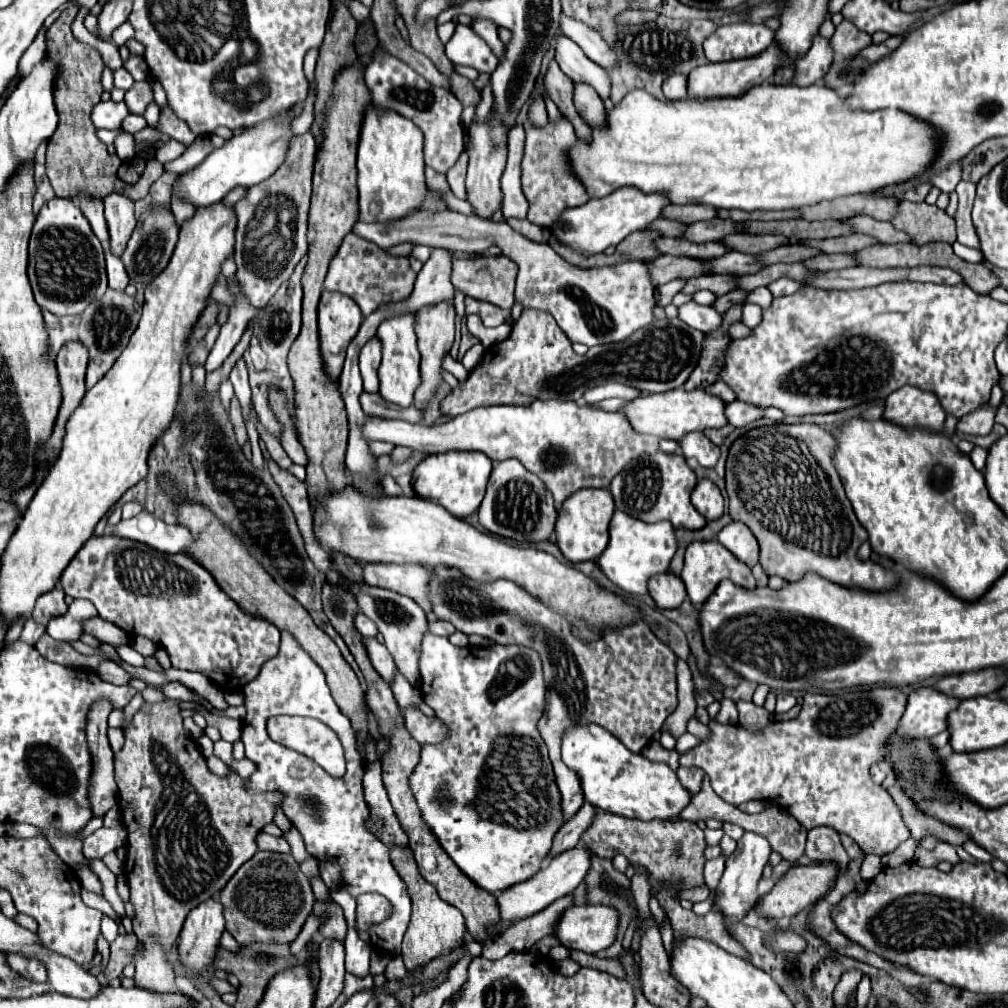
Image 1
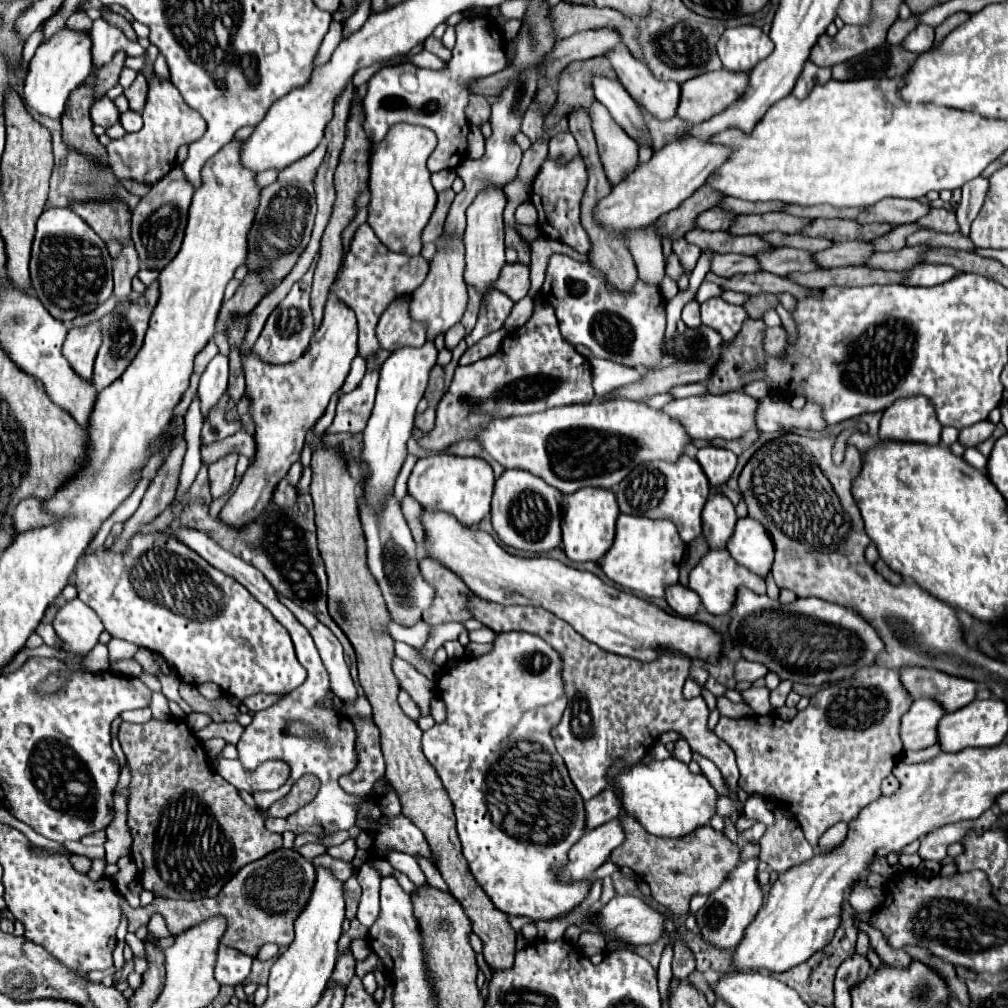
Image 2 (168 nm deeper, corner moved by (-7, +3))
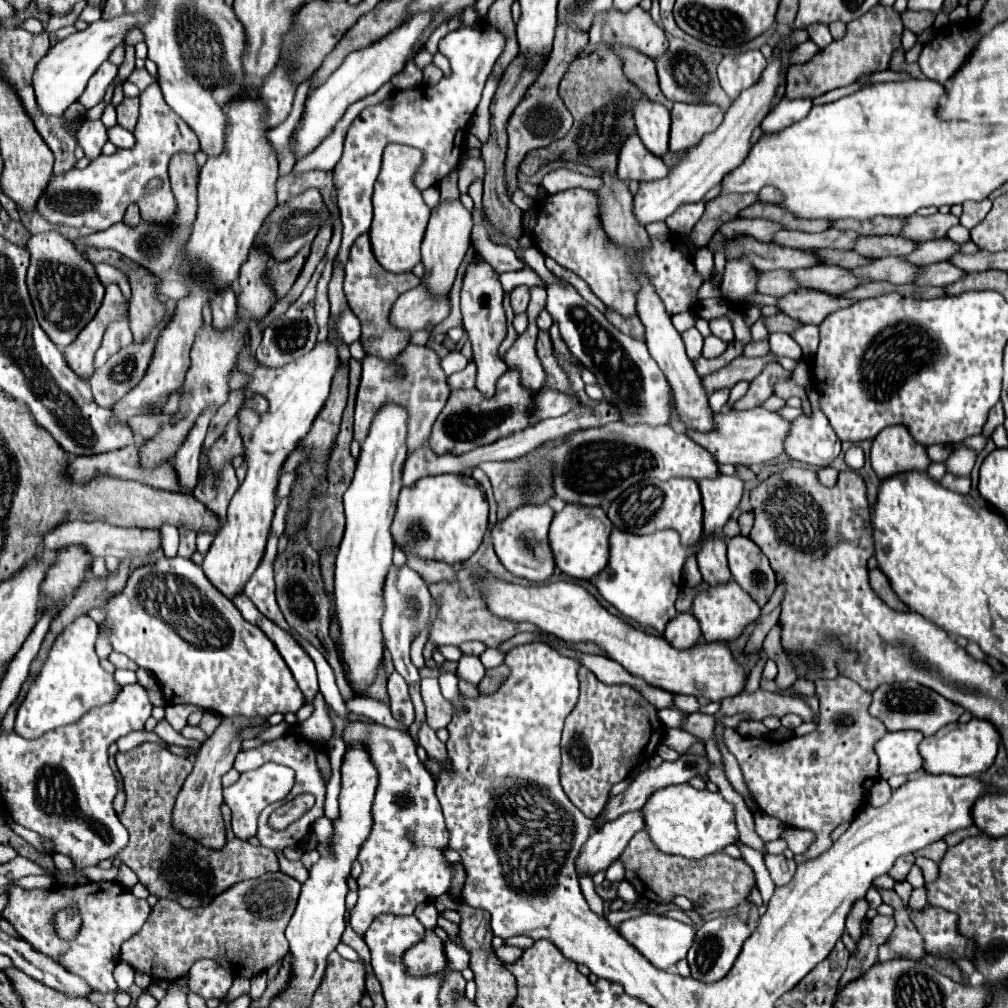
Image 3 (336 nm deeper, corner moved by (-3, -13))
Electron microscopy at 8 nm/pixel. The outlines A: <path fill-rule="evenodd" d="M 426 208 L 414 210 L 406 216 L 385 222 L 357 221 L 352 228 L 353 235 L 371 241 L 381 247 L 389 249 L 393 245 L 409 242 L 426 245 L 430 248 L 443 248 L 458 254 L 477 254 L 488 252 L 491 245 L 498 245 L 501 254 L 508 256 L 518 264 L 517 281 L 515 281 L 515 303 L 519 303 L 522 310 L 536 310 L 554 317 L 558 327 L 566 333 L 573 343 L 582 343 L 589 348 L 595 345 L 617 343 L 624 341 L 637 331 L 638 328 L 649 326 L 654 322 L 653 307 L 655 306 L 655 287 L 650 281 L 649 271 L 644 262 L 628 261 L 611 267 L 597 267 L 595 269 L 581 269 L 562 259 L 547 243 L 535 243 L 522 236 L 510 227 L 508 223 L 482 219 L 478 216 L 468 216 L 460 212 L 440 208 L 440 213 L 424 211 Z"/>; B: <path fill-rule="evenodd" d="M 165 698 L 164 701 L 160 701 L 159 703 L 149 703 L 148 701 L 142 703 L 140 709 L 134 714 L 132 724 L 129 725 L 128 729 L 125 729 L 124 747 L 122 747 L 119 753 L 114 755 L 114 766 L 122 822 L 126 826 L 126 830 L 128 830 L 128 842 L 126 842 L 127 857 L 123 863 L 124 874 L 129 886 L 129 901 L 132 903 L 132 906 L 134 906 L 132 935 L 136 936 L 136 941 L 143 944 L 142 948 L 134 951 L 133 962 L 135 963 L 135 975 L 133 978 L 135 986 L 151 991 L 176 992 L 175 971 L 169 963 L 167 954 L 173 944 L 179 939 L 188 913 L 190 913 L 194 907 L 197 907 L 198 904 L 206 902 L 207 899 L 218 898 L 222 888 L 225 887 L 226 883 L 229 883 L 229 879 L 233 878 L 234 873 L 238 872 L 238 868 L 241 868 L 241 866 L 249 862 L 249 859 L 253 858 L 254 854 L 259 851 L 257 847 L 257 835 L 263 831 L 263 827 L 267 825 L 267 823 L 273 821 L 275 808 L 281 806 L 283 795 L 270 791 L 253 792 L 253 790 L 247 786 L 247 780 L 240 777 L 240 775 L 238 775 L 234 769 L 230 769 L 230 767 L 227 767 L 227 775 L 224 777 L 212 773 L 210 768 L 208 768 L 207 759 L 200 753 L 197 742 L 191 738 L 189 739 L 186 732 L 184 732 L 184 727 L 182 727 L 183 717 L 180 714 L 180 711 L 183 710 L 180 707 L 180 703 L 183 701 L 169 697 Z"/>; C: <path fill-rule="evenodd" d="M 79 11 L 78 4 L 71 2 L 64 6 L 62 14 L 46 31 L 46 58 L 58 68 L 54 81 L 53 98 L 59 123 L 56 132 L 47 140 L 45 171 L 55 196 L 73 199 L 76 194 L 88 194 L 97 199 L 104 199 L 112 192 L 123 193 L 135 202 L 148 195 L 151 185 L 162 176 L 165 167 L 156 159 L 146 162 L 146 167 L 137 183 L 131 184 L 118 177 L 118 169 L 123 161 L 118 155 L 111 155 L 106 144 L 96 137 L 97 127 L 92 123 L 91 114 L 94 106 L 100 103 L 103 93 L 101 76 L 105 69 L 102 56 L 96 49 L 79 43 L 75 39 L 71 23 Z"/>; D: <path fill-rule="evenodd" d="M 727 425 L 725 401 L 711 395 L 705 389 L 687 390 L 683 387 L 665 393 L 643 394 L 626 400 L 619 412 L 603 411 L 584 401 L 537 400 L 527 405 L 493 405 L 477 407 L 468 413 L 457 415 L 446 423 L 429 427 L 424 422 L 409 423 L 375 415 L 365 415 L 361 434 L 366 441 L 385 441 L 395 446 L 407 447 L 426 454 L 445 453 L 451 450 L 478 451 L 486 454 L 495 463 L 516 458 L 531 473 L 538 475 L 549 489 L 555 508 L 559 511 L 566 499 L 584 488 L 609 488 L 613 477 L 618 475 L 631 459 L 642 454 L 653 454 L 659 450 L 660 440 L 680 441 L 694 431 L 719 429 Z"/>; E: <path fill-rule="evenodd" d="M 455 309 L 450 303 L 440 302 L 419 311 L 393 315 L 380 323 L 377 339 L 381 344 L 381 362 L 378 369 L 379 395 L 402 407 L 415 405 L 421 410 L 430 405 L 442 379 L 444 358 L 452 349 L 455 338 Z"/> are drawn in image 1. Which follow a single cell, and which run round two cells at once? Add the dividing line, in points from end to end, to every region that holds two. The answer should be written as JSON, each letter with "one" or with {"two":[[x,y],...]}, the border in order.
{"A":"one","B":"one","C":"one","D":{"two":[[619,412],[638,432],[661,438]]},"E":{"two":[[415,314],[414,326],[420,354],[418,365],[420,381],[413,393],[413,404]]}}

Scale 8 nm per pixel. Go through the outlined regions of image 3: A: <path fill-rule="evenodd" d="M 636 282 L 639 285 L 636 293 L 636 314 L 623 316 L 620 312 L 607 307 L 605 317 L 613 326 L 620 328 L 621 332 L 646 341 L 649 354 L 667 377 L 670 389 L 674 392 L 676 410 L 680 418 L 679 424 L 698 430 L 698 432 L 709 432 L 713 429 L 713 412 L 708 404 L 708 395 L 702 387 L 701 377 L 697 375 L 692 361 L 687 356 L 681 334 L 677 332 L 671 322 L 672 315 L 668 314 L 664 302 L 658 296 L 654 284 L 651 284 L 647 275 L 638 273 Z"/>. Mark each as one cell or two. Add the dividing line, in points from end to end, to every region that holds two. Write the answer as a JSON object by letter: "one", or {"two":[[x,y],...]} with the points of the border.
{"A":{"two":[[635,314],[643,326],[645,340]]}}

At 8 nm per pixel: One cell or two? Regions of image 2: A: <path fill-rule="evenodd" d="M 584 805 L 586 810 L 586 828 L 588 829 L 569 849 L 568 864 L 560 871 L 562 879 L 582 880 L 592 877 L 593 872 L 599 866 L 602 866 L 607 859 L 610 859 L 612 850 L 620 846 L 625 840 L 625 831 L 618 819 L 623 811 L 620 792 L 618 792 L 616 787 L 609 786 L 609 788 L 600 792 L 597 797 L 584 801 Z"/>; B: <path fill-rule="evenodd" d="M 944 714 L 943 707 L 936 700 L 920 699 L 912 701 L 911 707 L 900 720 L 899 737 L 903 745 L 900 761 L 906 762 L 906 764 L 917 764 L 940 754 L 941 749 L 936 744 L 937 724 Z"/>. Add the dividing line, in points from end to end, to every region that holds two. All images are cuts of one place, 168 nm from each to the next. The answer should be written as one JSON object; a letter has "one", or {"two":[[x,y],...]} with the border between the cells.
{"A":{"two":[[617,819],[610,819],[594,828],[588,829]]},"B":{"two":[[935,744],[919,750],[903,751]]}}

